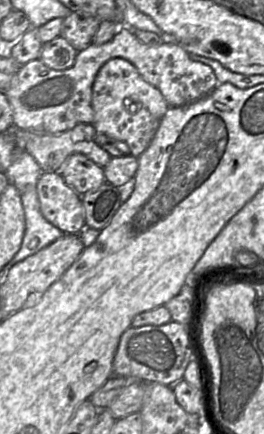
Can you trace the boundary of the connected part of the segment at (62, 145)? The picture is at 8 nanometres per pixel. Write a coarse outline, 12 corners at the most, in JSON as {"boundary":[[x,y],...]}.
{"boundary":[[93,124],[62,133],[16,130],[16,146],[43,172],[59,172],[81,153],[101,167],[112,156],[95,142]]}

